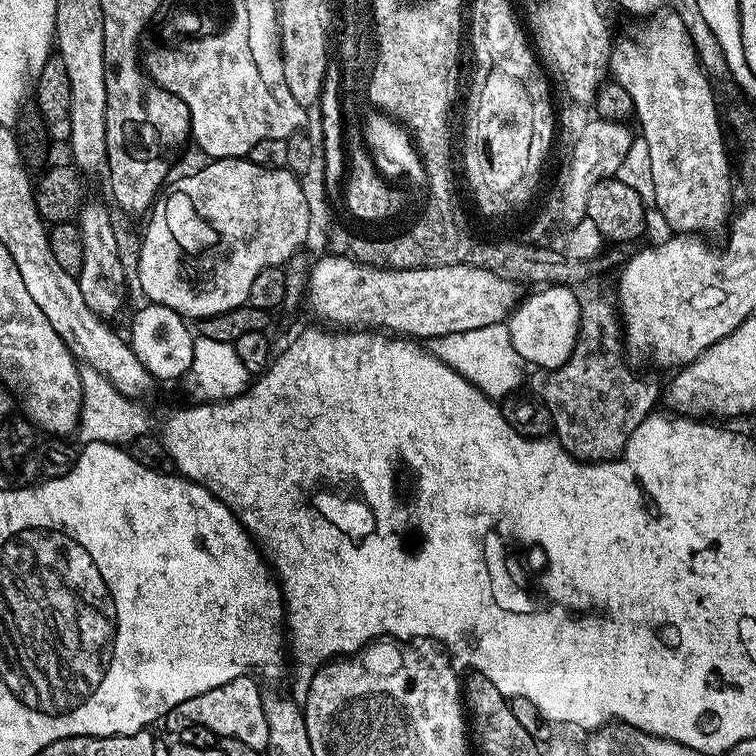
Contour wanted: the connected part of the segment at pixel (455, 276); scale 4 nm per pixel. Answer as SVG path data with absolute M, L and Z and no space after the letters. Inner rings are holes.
M324 254L311 265L306 304L320 319L317 321L340 330L383 330L429 340L503 323L519 303L520 290L517 283L473 264L375 268L345 256Z

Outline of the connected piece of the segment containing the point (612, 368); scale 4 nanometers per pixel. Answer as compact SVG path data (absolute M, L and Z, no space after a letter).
M584 296L580 308L580 332L573 353L564 365L540 372L534 392L550 410L555 439L567 452L578 460L610 460L620 455L642 421L653 415L656 388L635 376L624 357L626 345L617 305L604 296Z

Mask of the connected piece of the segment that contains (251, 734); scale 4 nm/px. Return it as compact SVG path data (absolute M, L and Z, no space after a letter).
M251 675L239 676L226 682L226 686L218 686L214 690L206 690L206 694L198 694L198 698L186 698L186 702L178 702L178 706L174 706L174 710L170 710L164 717L163 727L168 727L172 734L179 734L185 726L206 726L209 730L214 730L217 738L238 738L238 742L246 742L250 750L263 753L268 747L264 696L252 679Z

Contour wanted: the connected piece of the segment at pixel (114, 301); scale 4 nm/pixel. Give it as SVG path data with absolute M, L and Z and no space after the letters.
M90 200L81 205L76 219L83 246L83 262L76 277L86 305L104 320L112 319L119 312L126 296L126 272L120 256L122 246L114 234L112 216L111 209Z

